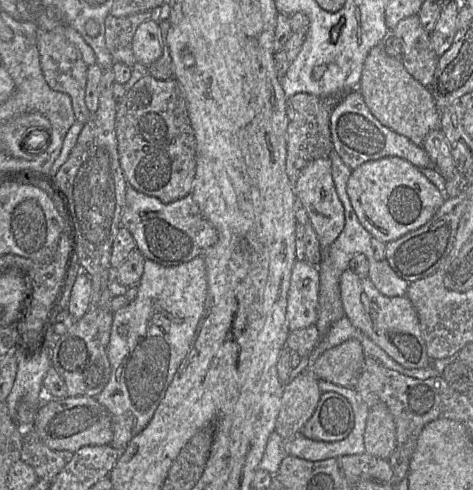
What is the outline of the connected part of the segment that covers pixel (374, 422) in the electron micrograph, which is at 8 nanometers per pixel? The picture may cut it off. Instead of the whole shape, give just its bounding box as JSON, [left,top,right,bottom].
[364,403,396,460]

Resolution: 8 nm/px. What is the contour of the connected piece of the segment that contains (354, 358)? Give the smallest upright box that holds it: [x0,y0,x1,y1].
[309,339,366,387]

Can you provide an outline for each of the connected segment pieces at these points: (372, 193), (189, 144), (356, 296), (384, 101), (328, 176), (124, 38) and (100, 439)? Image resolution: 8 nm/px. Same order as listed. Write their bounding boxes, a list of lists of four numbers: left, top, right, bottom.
[[347,156,447,244],[115,75,196,204],[340,268,432,368],[358,44,440,145],[294,157,345,257],[104,11,152,68],[33,386,113,453]]

